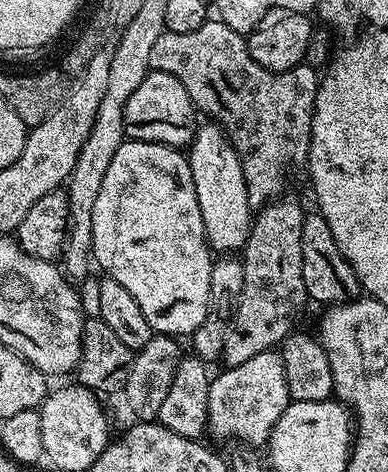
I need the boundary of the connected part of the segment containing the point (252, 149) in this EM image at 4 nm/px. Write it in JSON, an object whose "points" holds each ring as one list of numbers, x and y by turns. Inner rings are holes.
{"points":[[209,20,194,32,170,32,165,30,154,43,148,61,151,69,166,72,186,88,192,105,201,115,215,122,230,144,238,152,242,164,242,176,246,176,246,196,253,208,263,208,281,193,288,169,292,165,303,167,308,160,312,143,312,113,316,107,318,74,307,64,295,66,286,72,270,72,259,66,250,56,248,39,241,31,230,28,225,22]]}

